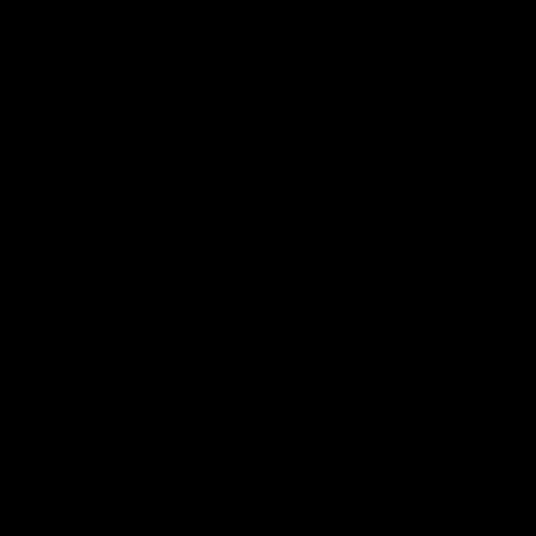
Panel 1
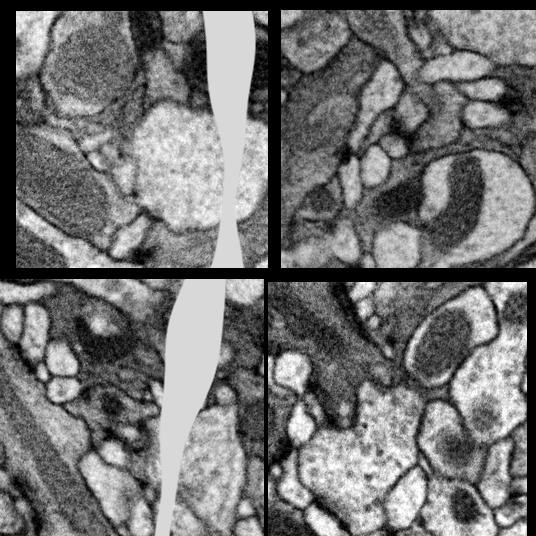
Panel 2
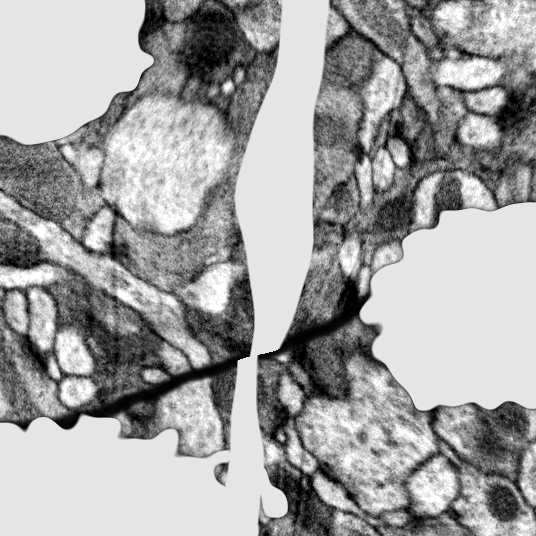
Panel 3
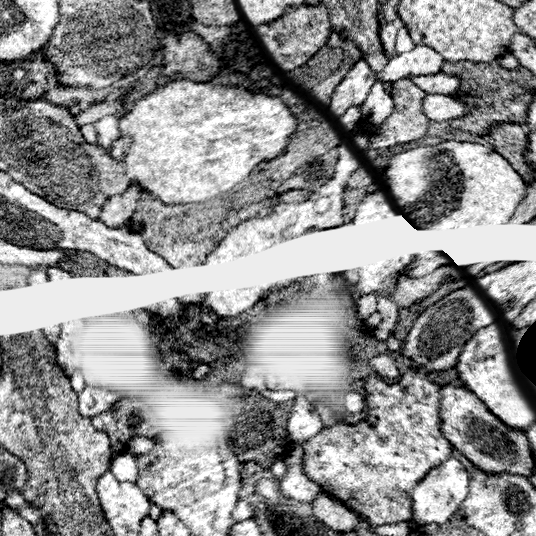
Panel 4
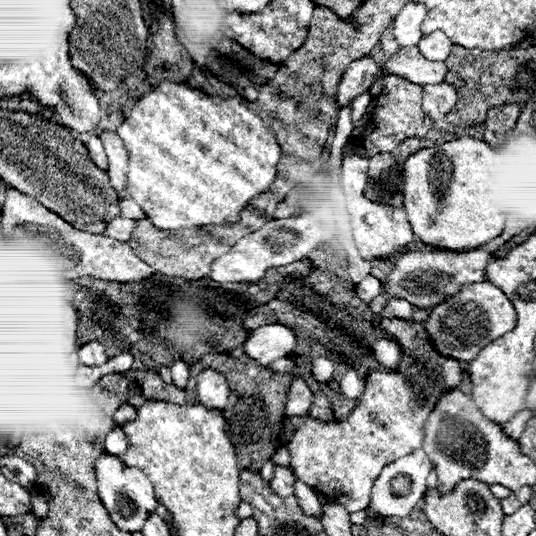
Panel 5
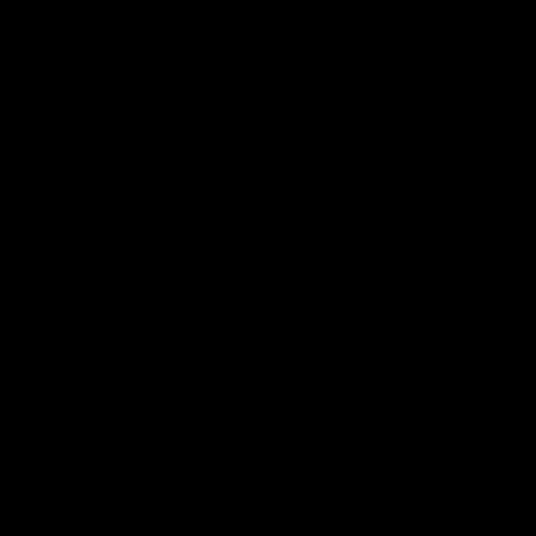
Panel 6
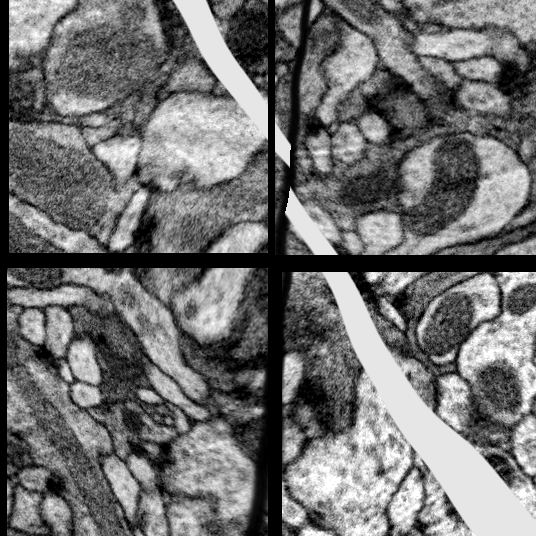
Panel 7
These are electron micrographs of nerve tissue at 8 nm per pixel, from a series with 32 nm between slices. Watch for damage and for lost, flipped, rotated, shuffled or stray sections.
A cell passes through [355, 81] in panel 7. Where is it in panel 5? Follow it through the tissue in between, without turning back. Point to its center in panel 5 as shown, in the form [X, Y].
[358, 79]

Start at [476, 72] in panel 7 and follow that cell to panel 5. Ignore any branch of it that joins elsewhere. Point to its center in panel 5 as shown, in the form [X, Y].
[409, 62]

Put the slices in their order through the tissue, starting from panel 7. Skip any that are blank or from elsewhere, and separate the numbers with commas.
7, 3, 2, 4, 5

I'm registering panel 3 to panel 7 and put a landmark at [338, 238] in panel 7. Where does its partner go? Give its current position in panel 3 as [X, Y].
[355, 274]

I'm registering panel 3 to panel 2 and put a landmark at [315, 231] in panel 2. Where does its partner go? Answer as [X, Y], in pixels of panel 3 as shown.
[331, 235]

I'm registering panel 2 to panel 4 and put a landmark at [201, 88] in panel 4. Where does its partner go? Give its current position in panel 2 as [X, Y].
[181, 107]

